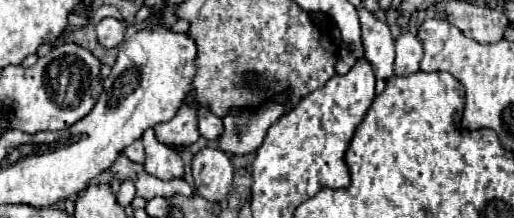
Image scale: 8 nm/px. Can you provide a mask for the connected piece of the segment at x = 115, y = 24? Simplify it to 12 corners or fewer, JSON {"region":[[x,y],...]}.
{"region":[[113,17],[95,25],[99,45],[111,49],[123,43],[125,25]]}

